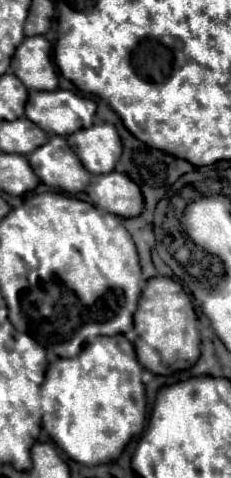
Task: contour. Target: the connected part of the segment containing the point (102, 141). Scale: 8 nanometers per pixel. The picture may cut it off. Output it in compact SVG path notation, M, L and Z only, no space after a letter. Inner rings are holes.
M98 123L90 129L80 129L66 139L70 149L74 149L74 153L90 173L114 171L122 155L122 143L112 123Z

